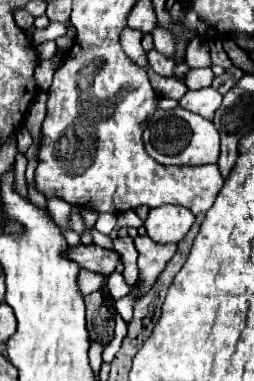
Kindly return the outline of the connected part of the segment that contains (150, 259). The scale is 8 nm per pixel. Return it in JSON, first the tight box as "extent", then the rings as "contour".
{"extent":[133,235,177,297],"contour":[[[137,235],[133,239],[133,243],[135,243],[135,249],[139,251],[139,279],[137,279],[135,287],[139,289],[139,297],[143,297],[143,295],[147,295],[147,289],[151,289],[151,285],[155,283],[159,273],[165,269],[169,259],[175,255],[177,247],[173,243],[155,245],[147,235],[145,237]]]}

